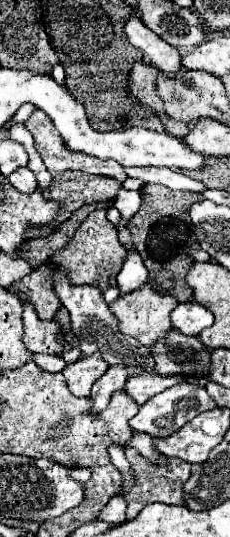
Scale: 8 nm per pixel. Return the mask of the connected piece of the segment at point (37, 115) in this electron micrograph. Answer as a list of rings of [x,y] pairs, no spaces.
[[[35,109],[25,121],[25,127],[33,135],[35,149],[39,151],[47,171],[53,177],[69,169],[79,169],[89,175],[113,177],[119,183],[127,179],[123,167],[117,161],[99,161],[97,157],[87,157],[85,153],[67,153],[67,149],[63,149],[63,141],[59,141],[59,133],[55,133],[55,127],[47,121],[47,115],[43,111]]]

